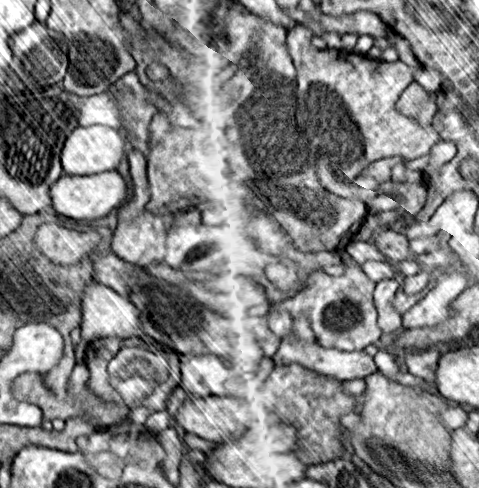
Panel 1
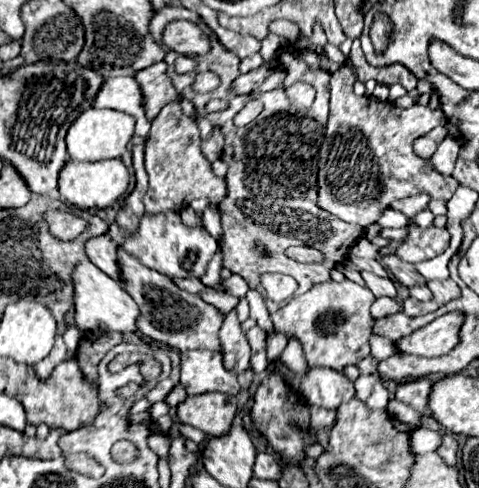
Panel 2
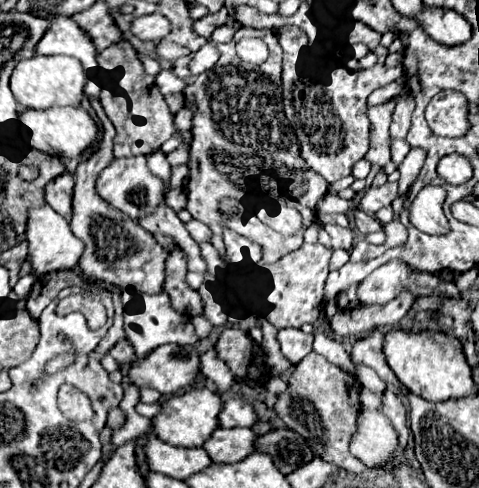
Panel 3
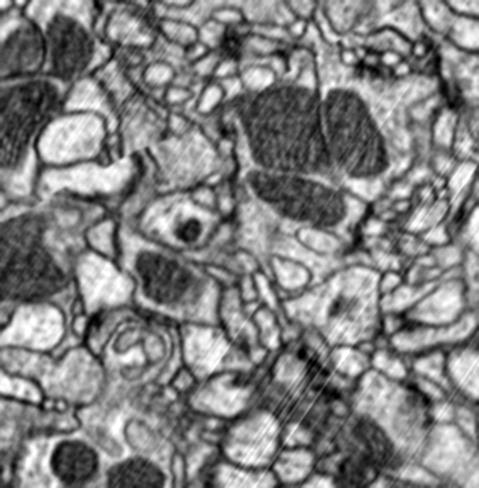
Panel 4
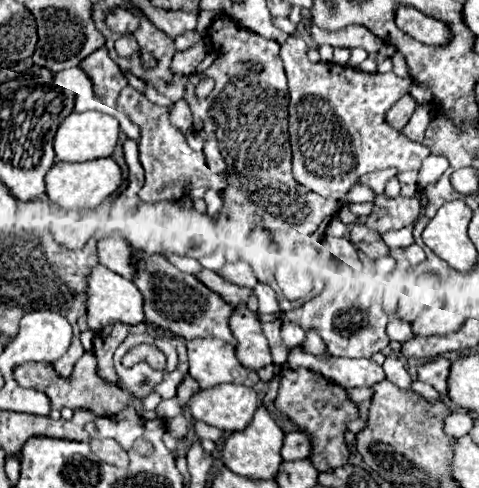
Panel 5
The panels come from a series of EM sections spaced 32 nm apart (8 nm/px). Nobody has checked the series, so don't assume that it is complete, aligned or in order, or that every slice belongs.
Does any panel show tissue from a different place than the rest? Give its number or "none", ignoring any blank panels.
none

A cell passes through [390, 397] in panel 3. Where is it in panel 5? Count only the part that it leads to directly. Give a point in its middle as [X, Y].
[478, 434]

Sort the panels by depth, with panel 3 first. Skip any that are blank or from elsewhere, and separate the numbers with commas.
3, 4, 2, 5, 1

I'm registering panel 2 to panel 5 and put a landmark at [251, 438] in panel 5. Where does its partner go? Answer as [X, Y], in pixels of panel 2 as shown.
[226, 445]

